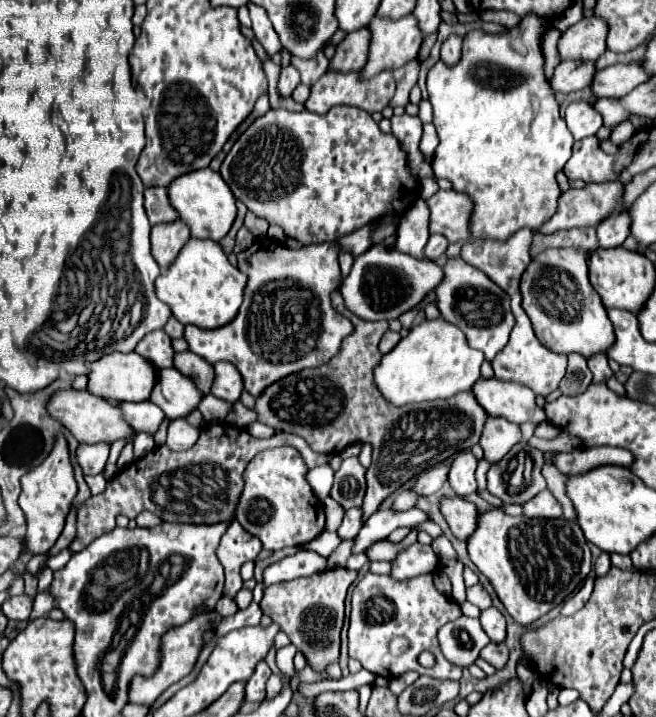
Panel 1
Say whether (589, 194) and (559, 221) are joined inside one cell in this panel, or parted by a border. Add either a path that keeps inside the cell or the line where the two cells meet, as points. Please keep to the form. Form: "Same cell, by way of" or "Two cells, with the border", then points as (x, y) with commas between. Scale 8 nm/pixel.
Same cell, by way of (562, 216)

